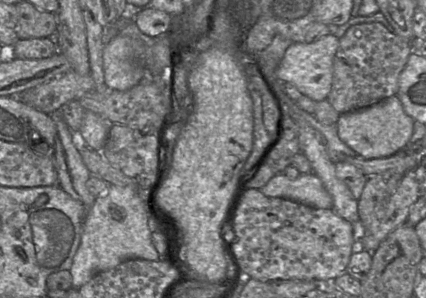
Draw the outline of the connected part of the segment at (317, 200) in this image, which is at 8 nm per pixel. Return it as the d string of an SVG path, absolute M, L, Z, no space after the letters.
M313 172L290 179L283 173L272 177L260 191L267 197L287 198L311 207L331 209L332 198Z

